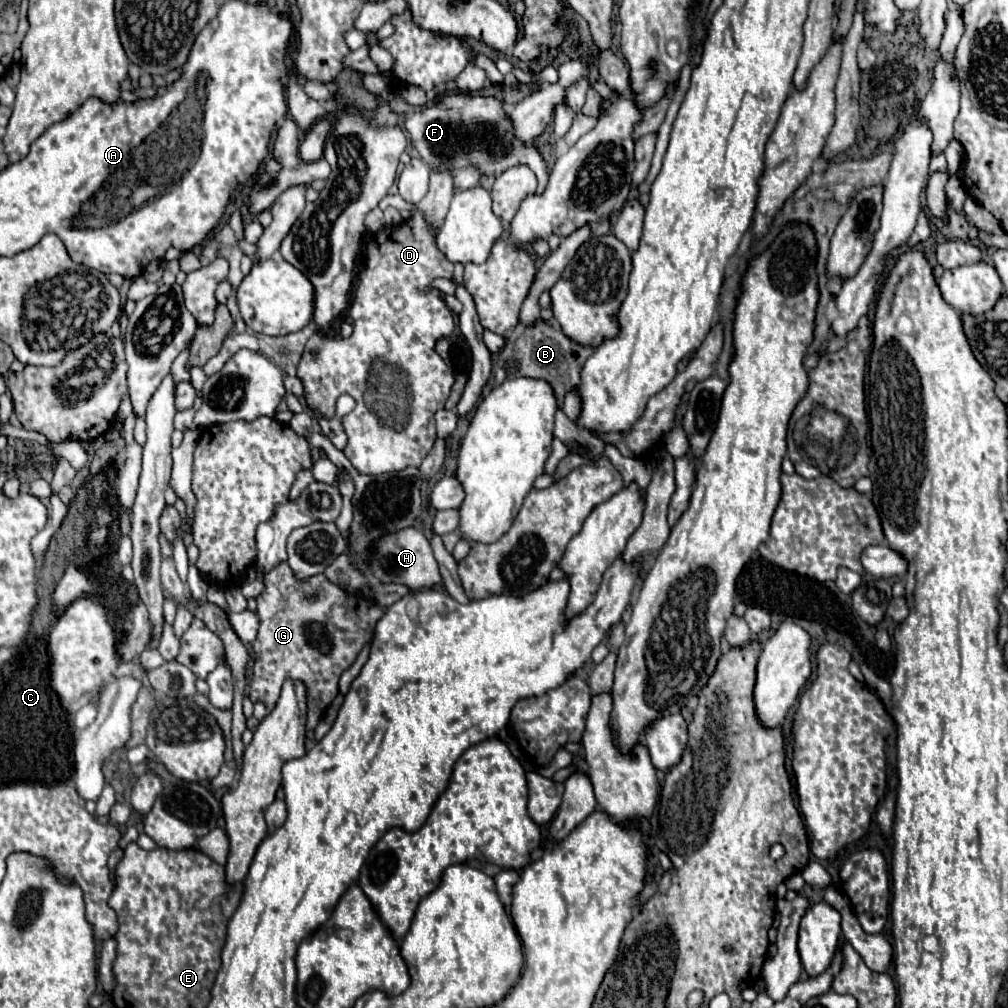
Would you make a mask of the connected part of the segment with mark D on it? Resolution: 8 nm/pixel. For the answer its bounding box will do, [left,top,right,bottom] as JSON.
[298,209,454,475]

